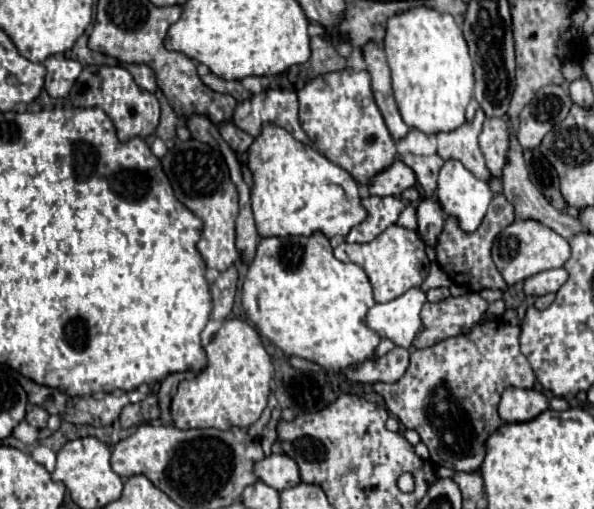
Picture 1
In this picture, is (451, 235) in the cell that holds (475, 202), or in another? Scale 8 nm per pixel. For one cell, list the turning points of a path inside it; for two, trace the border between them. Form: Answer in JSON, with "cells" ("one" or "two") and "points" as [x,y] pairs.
{"cells":"two","points":[[446,216],[457,217],[459,225],[465,231],[476,231],[486,215],[494,194]]}

